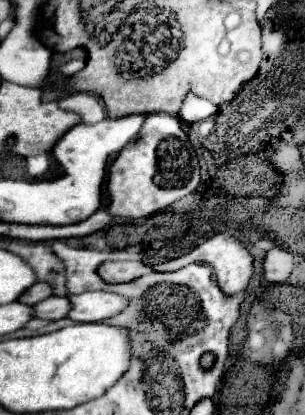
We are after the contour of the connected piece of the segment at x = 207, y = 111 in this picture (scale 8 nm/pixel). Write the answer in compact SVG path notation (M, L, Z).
M188 94L178 110L178 116L184 120L184 122L200 122L200 120L206 120L210 118L212 114L216 114L218 106L208 102L206 98L200 98L196 94Z

